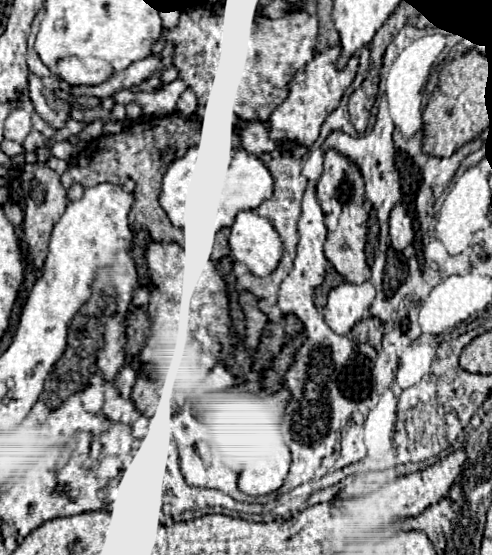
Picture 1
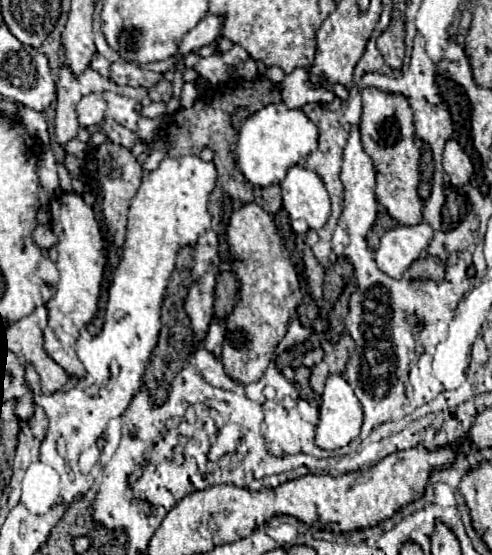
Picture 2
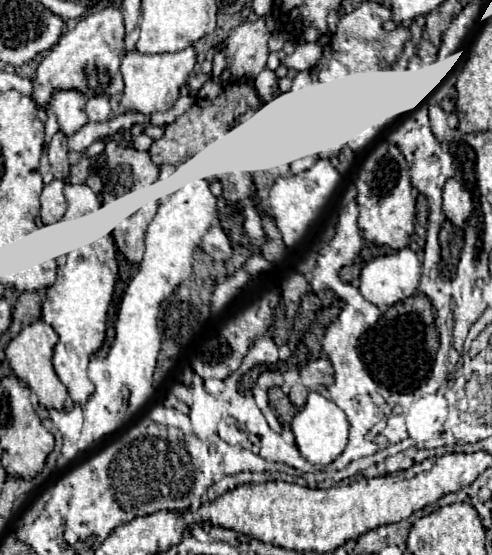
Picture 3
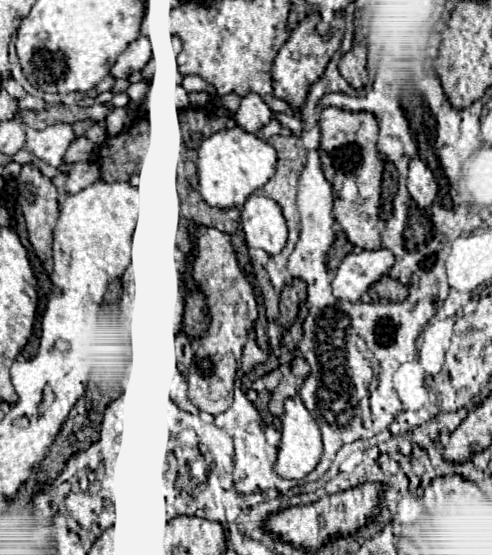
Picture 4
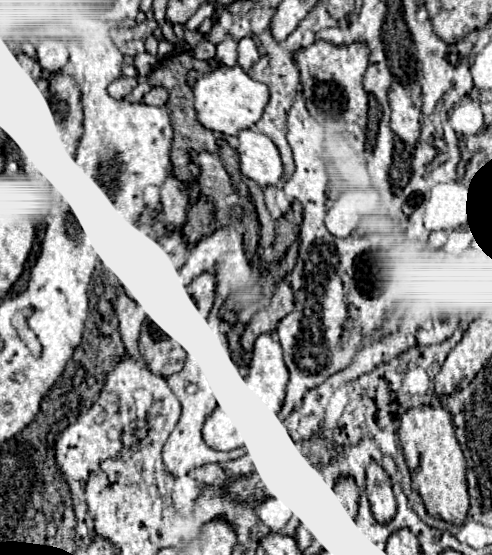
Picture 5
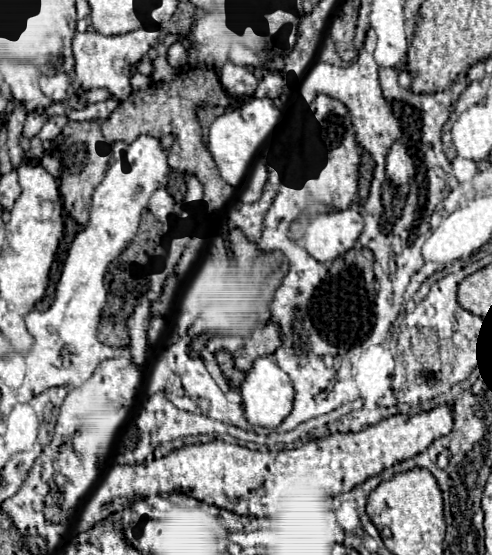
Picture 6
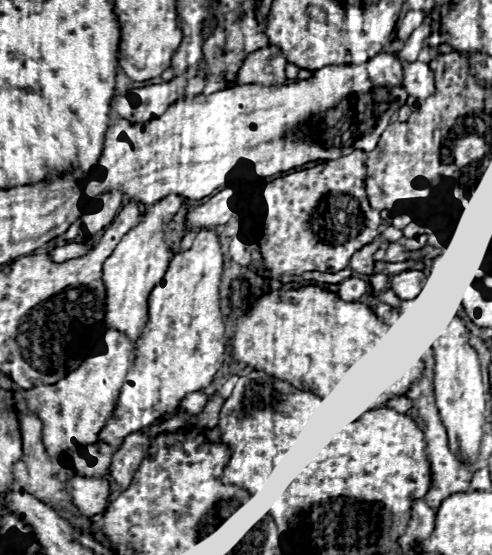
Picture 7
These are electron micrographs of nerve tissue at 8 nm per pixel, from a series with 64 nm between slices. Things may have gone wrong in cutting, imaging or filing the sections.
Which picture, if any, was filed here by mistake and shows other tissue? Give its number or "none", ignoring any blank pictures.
7

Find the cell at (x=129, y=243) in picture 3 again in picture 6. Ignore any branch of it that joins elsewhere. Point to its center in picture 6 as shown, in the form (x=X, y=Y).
(x=87, y=153)

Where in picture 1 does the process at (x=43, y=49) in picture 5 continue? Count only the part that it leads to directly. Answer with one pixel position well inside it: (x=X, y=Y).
(x=16, y=128)

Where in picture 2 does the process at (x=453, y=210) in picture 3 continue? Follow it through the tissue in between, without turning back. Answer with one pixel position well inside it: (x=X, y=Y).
(x=458, y=165)

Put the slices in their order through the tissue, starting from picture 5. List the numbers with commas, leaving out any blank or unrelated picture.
5, 4, 2, 1, 6, 3

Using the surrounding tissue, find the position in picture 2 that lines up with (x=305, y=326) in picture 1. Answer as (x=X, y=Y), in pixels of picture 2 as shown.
(x=358, y=275)

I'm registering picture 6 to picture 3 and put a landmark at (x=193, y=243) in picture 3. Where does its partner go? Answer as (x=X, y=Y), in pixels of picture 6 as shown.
(x=141, y=205)

